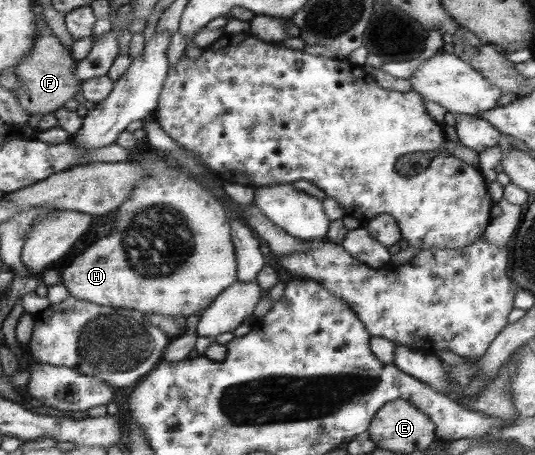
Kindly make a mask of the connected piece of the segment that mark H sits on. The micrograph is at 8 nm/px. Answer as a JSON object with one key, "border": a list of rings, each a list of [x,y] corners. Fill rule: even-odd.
{"border":[[[151,150],[151,154],[153,155],[149,160],[143,156],[132,158],[131,162],[137,164],[146,175],[136,183],[136,187],[130,191],[130,194],[123,200],[123,205],[119,207],[119,212],[115,219],[115,225],[117,225],[117,227],[113,229],[113,233],[109,233],[109,235],[99,239],[95,245],[91,245],[91,247],[88,247],[82,254],[75,257],[70,265],[62,269],[62,273],[57,272],[53,267],[45,269],[41,275],[48,288],[63,281],[69,288],[70,295],[79,298],[81,301],[91,301],[95,302],[97,305],[104,305],[107,307],[139,310],[139,313],[142,313],[151,319],[154,315],[179,316],[182,318],[196,314],[197,312],[201,313],[205,308],[209,307],[215,299],[215,296],[218,296],[219,293],[225,291],[229,285],[235,283],[236,259],[231,241],[230,223],[226,216],[226,209],[209,189],[205,189],[195,183],[192,178],[189,178],[187,175],[180,172],[179,168],[172,165],[162,154],[157,153],[155,150]]]}

